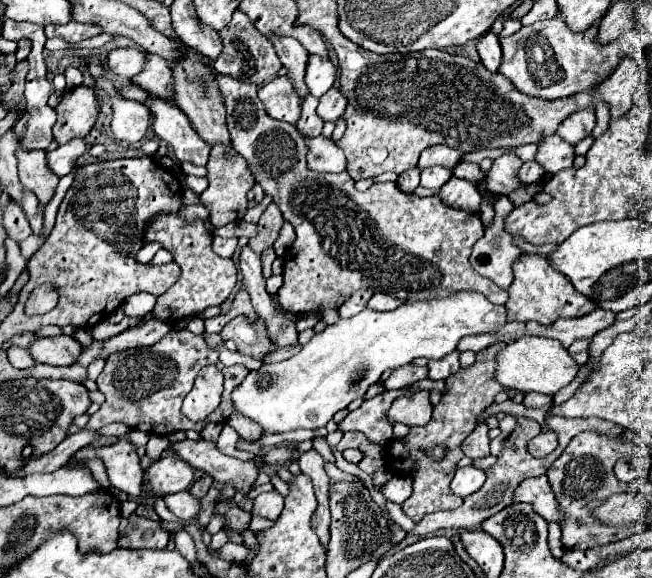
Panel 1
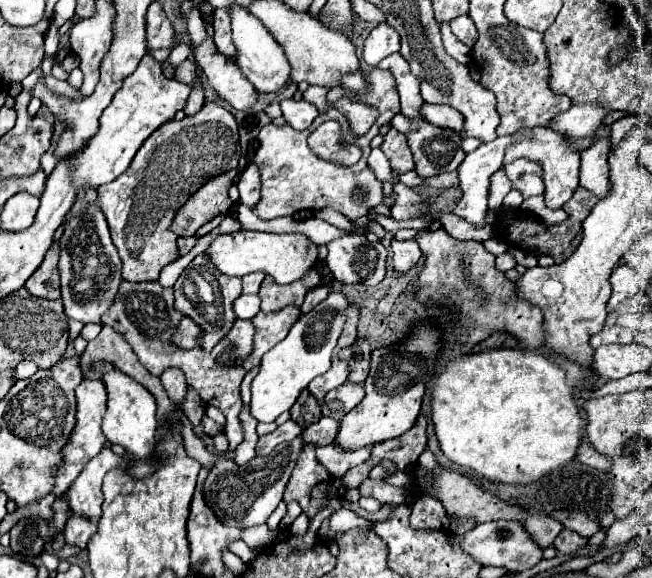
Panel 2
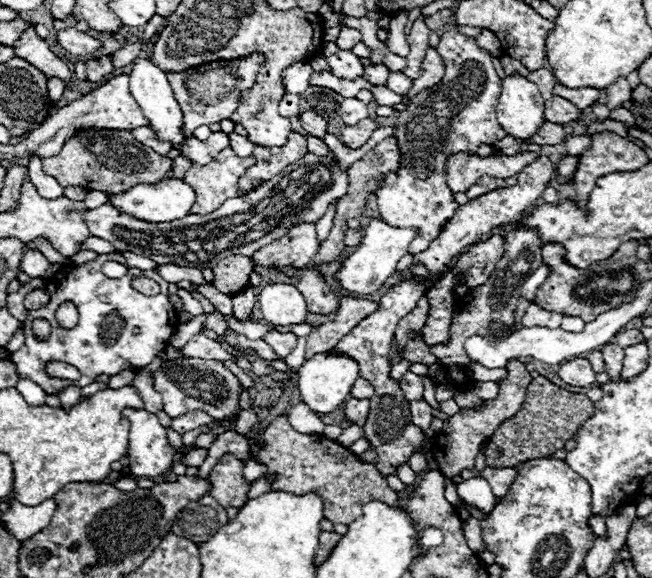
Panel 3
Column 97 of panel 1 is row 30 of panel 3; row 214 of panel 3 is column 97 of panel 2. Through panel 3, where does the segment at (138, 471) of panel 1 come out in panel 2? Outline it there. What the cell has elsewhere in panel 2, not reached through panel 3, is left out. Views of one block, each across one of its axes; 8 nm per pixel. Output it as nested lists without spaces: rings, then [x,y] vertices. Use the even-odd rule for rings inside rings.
[[[84,380],[76,388],[76,404],[78,404],[76,406],[76,426],[72,430],[72,438],[68,438],[68,446],[64,446],[64,450],[60,450],[64,462],[60,464],[60,470],[56,470],[56,486],[52,488],[52,492],[56,496],[62,496],[68,490],[72,480],[80,474],[84,462],[94,458],[102,450],[102,446],[106,442],[106,438],[104,438],[104,434],[100,430],[104,410],[106,410],[106,388],[104,388],[104,384],[100,380]]]

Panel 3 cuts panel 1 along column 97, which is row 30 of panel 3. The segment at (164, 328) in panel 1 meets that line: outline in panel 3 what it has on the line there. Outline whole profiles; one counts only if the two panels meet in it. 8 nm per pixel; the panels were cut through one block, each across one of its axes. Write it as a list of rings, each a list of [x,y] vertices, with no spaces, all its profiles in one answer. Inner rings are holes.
[[[342,28],[336,38],[336,46],[340,50],[352,50],[358,42],[362,42],[362,34],[356,28]]]

